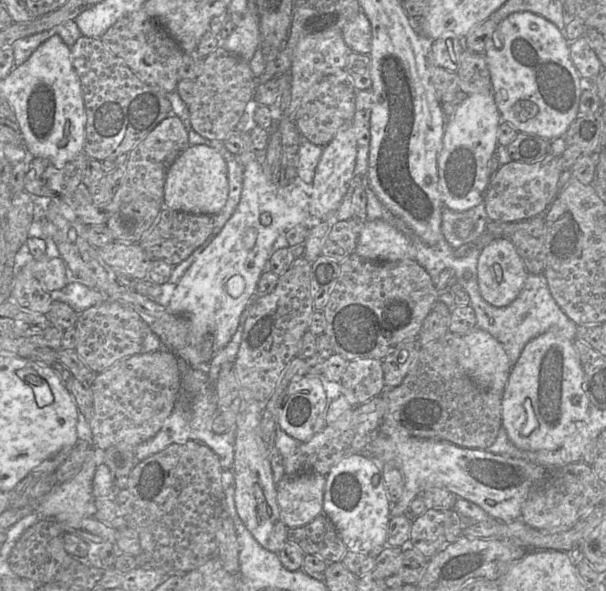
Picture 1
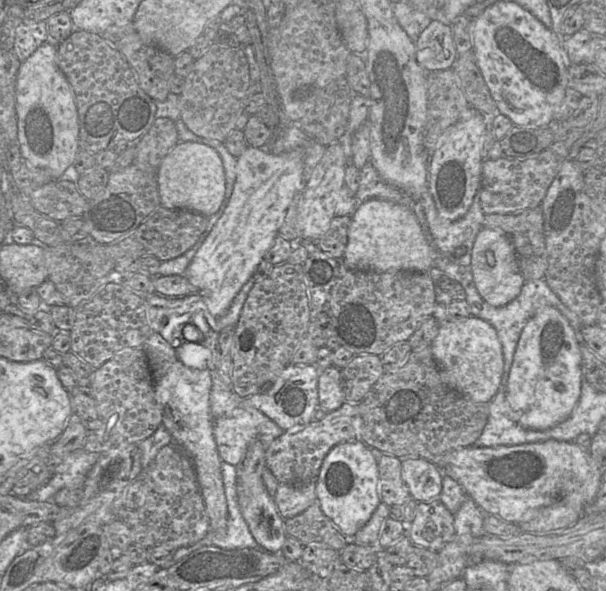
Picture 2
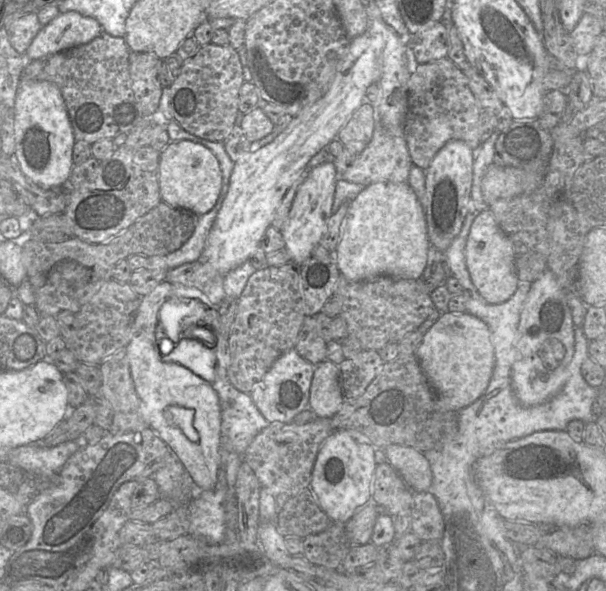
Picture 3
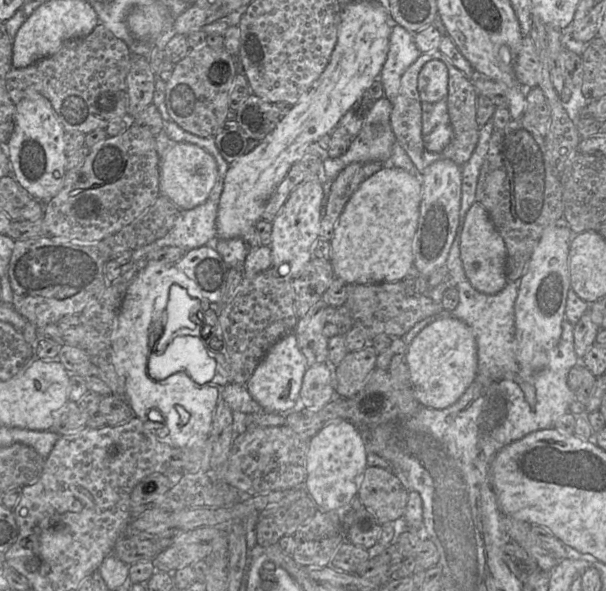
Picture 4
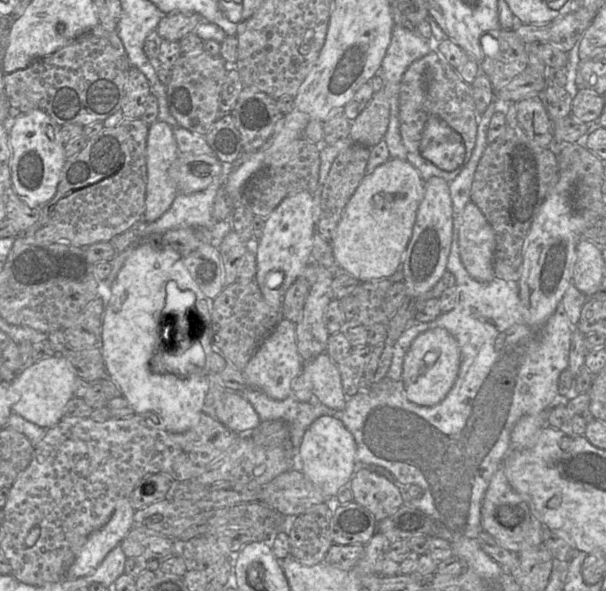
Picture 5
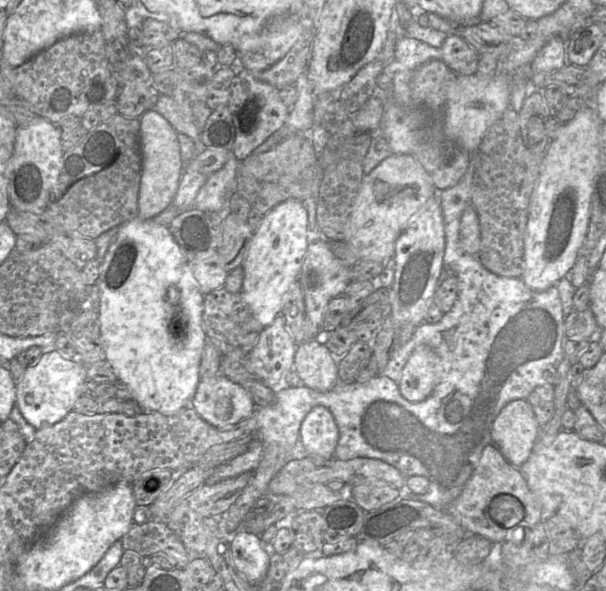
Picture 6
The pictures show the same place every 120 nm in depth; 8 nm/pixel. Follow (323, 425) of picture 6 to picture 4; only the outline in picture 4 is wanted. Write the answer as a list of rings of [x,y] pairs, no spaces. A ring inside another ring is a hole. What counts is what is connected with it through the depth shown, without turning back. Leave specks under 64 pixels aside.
[[[347,420],[330,423],[310,438],[304,488],[319,510],[339,511],[357,497],[368,452],[359,429]]]

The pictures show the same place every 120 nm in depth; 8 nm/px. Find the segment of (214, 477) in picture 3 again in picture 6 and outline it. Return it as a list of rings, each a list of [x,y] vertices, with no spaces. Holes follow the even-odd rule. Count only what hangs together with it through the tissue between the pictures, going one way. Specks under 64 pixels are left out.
[[[136,217],[118,226],[117,232],[110,243],[107,252],[101,262],[99,277],[96,281],[99,287],[99,326],[101,345],[107,361],[118,381],[125,384],[131,393],[132,399],[141,407],[142,412],[159,412],[164,415],[174,415],[183,408],[190,406],[191,400],[201,380],[199,367],[207,336],[203,330],[204,293],[194,277],[191,263],[185,258],[180,246],[176,242],[169,228],[156,223],[154,220]],[[170,286],[176,286],[180,291],[179,303],[170,303],[167,299],[167,290]]]

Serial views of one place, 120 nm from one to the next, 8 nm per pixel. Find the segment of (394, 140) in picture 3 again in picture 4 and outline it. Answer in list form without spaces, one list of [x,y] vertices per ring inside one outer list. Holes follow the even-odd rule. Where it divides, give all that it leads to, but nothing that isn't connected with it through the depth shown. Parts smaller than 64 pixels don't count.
[[[386,98],[375,100],[371,109],[363,115],[363,126],[351,141],[345,154],[337,158],[328,157],[323,161],[328,179],[334,179],[347,165],[369,161],[388,162],[396,142],[391,127],[393,104]]]

